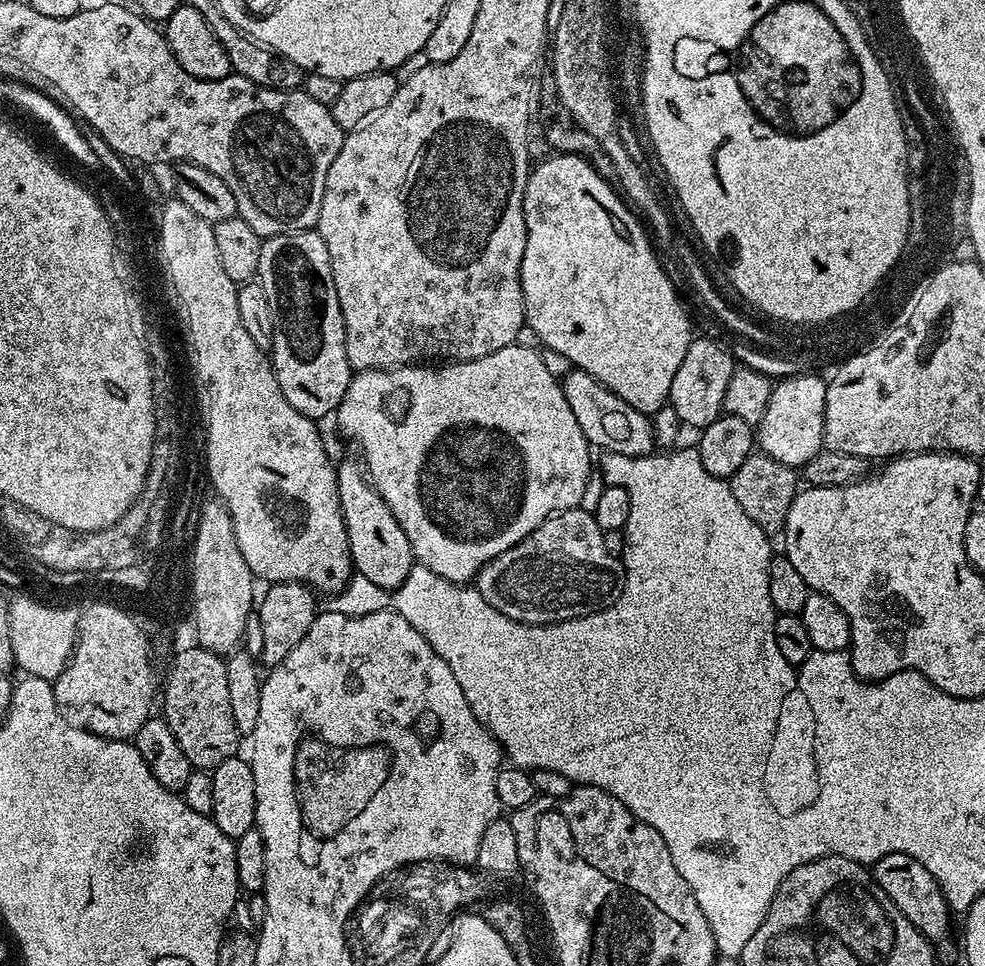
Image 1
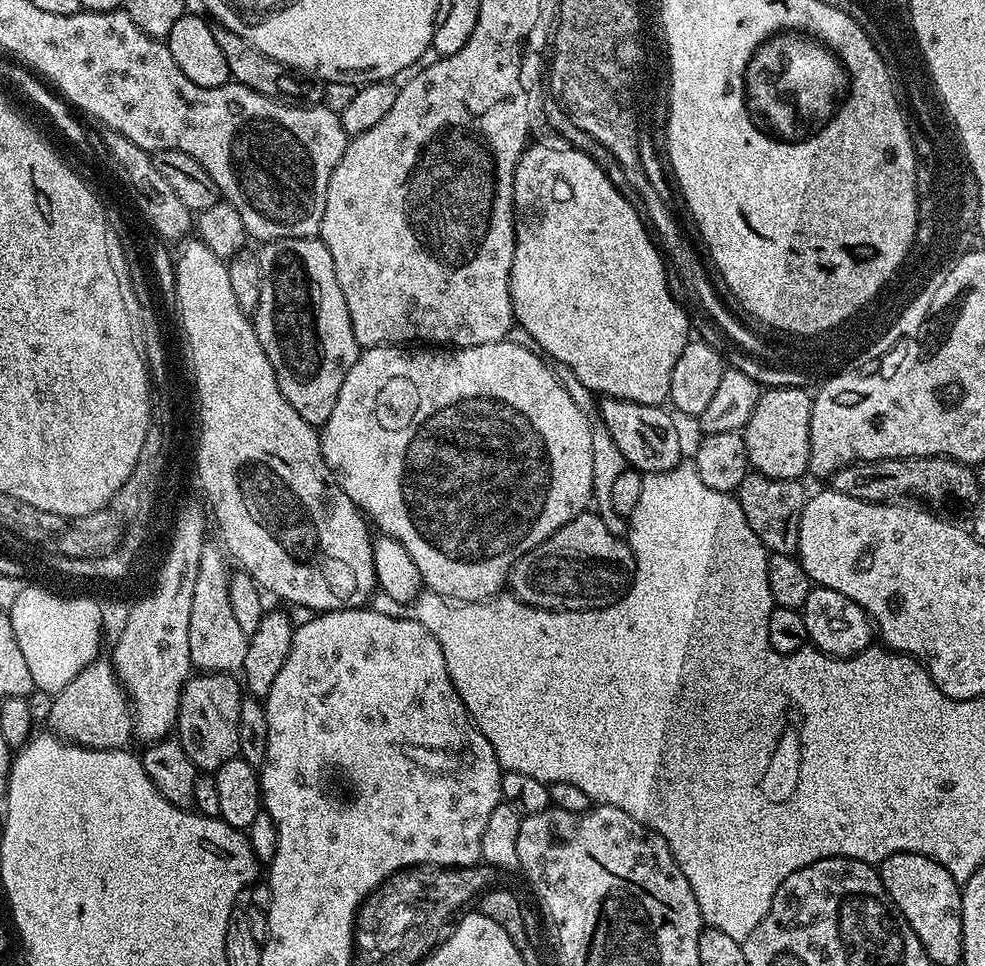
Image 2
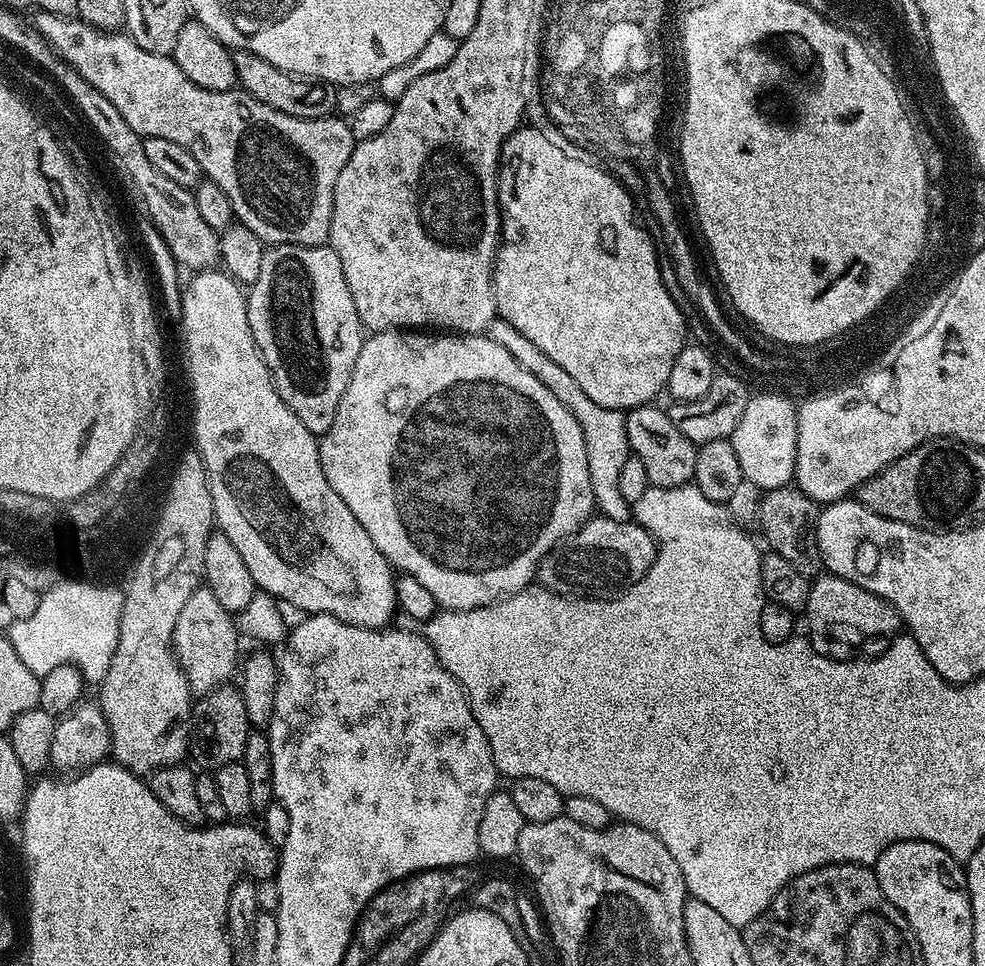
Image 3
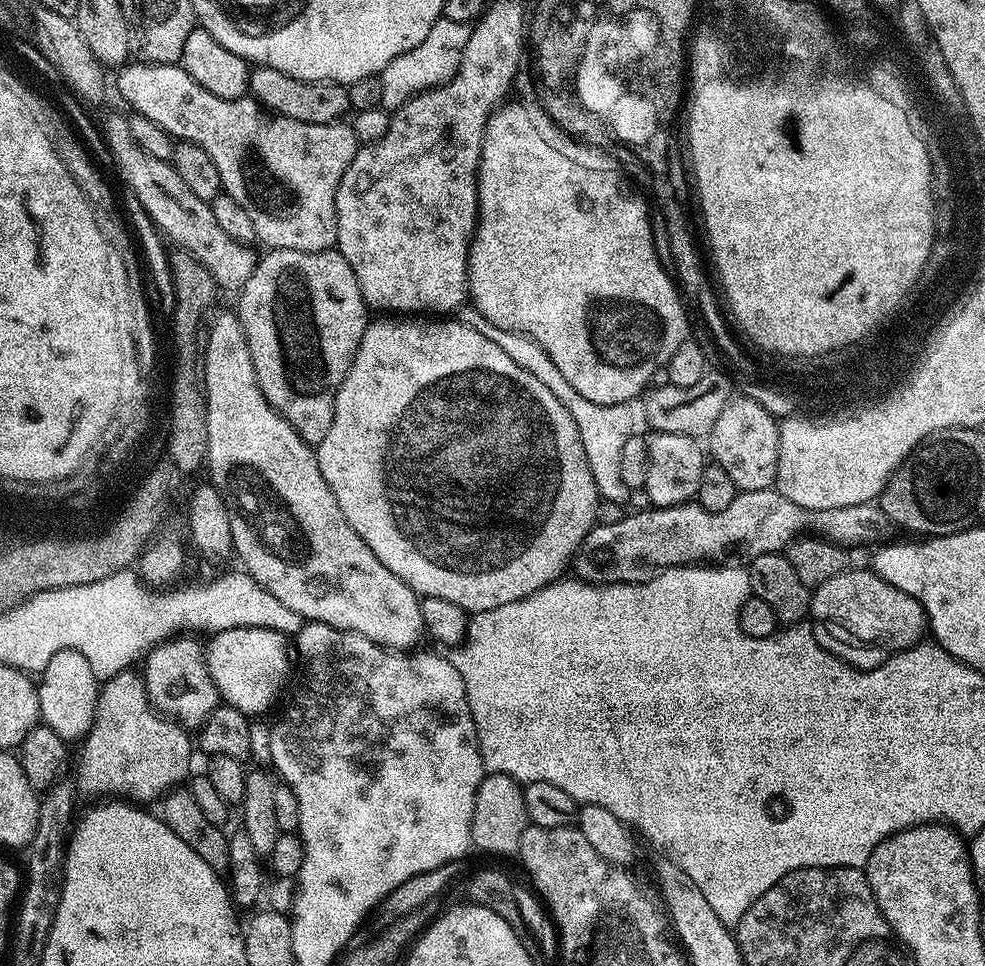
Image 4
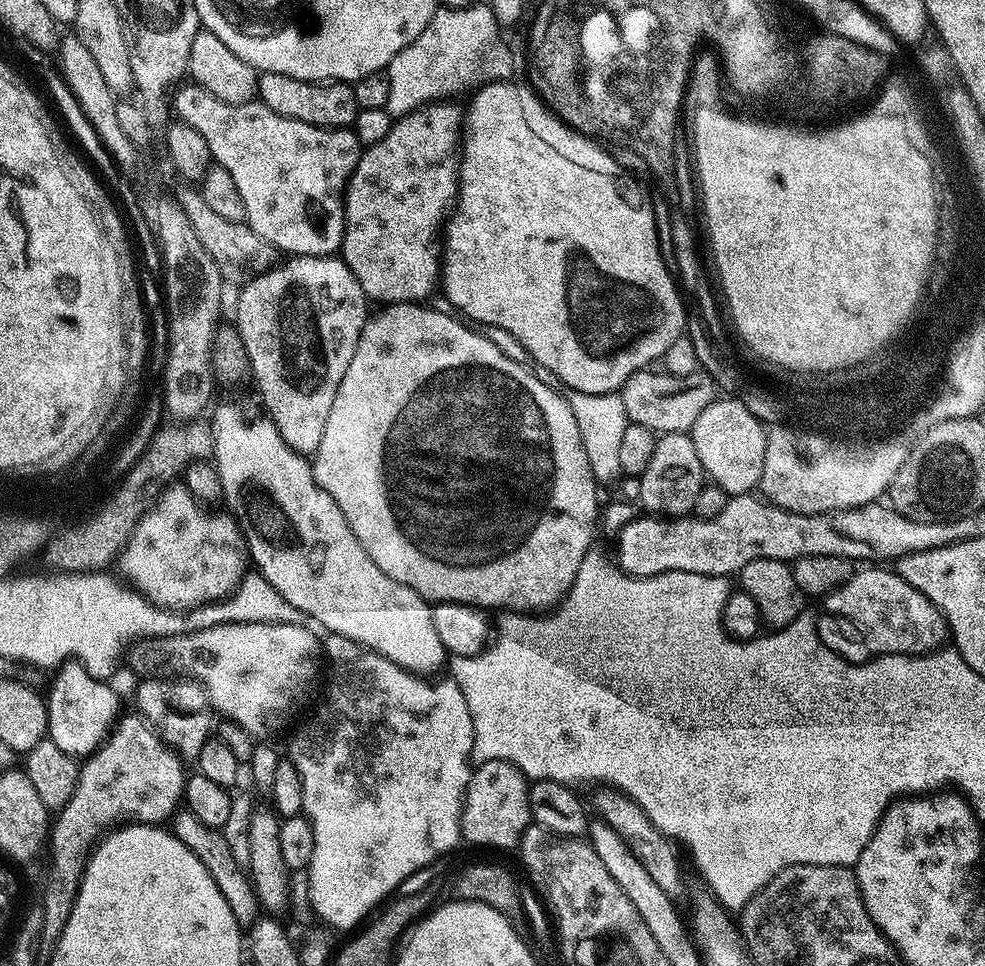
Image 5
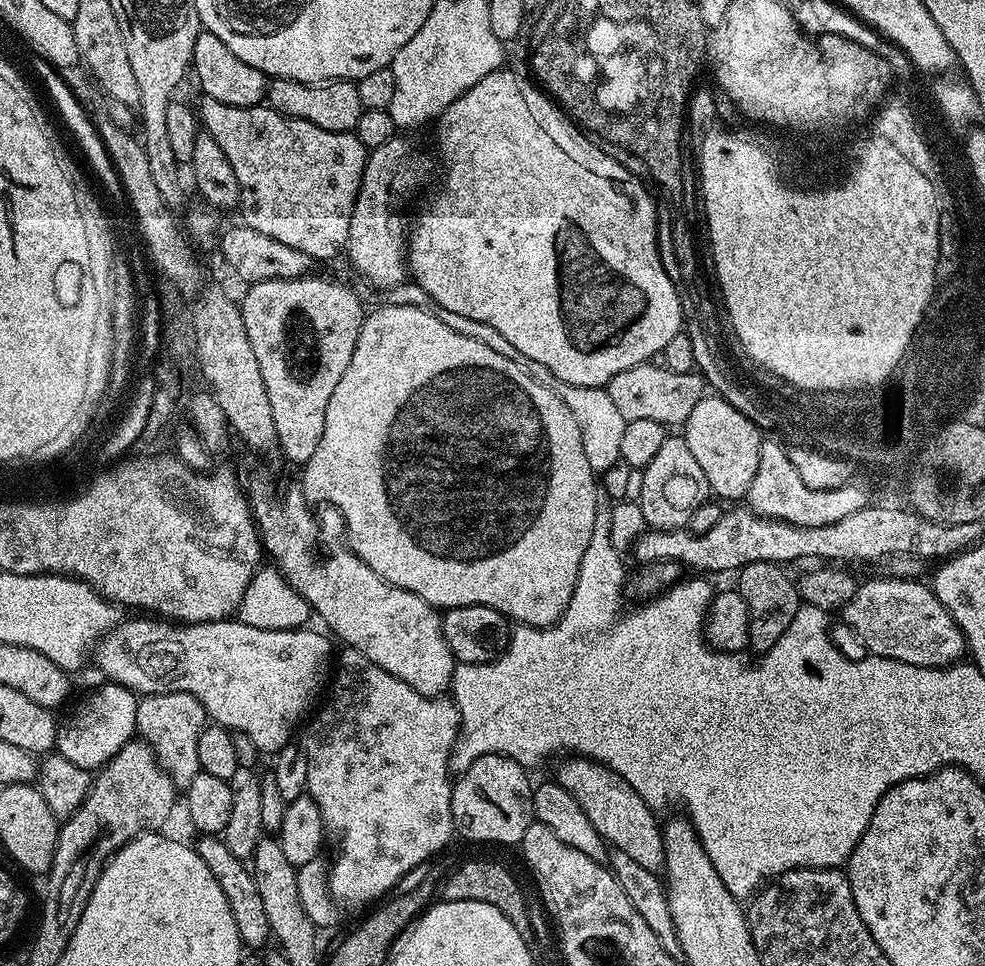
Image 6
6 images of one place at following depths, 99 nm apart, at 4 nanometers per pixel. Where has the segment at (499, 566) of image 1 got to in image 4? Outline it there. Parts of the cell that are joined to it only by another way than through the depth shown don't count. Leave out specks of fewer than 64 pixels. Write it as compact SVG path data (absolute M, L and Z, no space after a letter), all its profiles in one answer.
M775 487L762 490L740 492L721 512L711 512L700 504L687 502L674 505L670 508L649 507L649 512L636 512L633 516L624 516L621 520L612 520L609 524L603 522L593 526L582 543L576 547L576 554L570 561L570 568L575 579L583 580L586 584L638 584L649 579L648 564L653 564L653 569L663 570L687 565L689 562L700 562L703 556L724 556L727 552L737 552L743 558L751 558L766 552L784 552L789 545L789 540L797 532L807 529L823 539L834 544L849 546L854 540L864 539L872 530L872 524L882 520L882 512L875 503L855 504L842 506L834 510L814 510L808 512L802 506L790 502Z

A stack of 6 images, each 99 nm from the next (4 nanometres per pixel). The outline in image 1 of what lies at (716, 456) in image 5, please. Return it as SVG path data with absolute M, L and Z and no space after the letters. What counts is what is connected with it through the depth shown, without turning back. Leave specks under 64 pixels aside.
M820 374L785 376L772 385L770 402L766 402L766 414L755 429L759 451L797 470L803 469L810 458L824 448L824 414L826 412L825 377Z

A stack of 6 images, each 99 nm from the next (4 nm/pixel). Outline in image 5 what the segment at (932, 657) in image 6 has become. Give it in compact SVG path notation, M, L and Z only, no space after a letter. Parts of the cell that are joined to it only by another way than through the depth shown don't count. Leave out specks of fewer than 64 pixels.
M864 566L851 578L823 597L822 604L832 616L845 620L860 635L860 640L876 656L921 656L945 643L943 616L921 592L914 590L895 571L884 566Z

